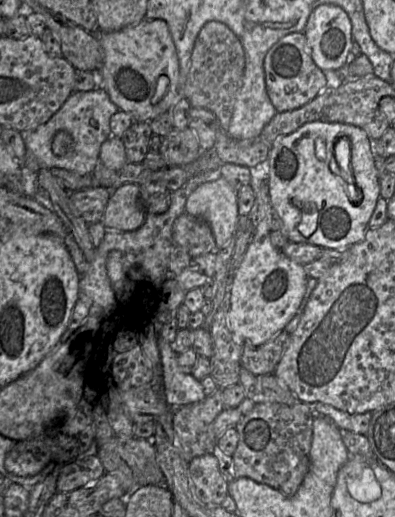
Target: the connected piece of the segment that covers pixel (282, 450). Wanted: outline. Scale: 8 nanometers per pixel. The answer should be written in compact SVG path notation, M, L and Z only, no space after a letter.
M247 397L237 407L244 407L244 416L235 426L239 440L231 455L234 478L247 477L292 497L309 469L313 420L318 414L304 402L294 405L254 403Z

